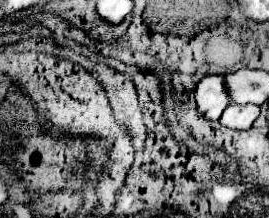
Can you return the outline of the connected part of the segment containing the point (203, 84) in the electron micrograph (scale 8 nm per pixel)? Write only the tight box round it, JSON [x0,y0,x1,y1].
[195,76,229,120]

